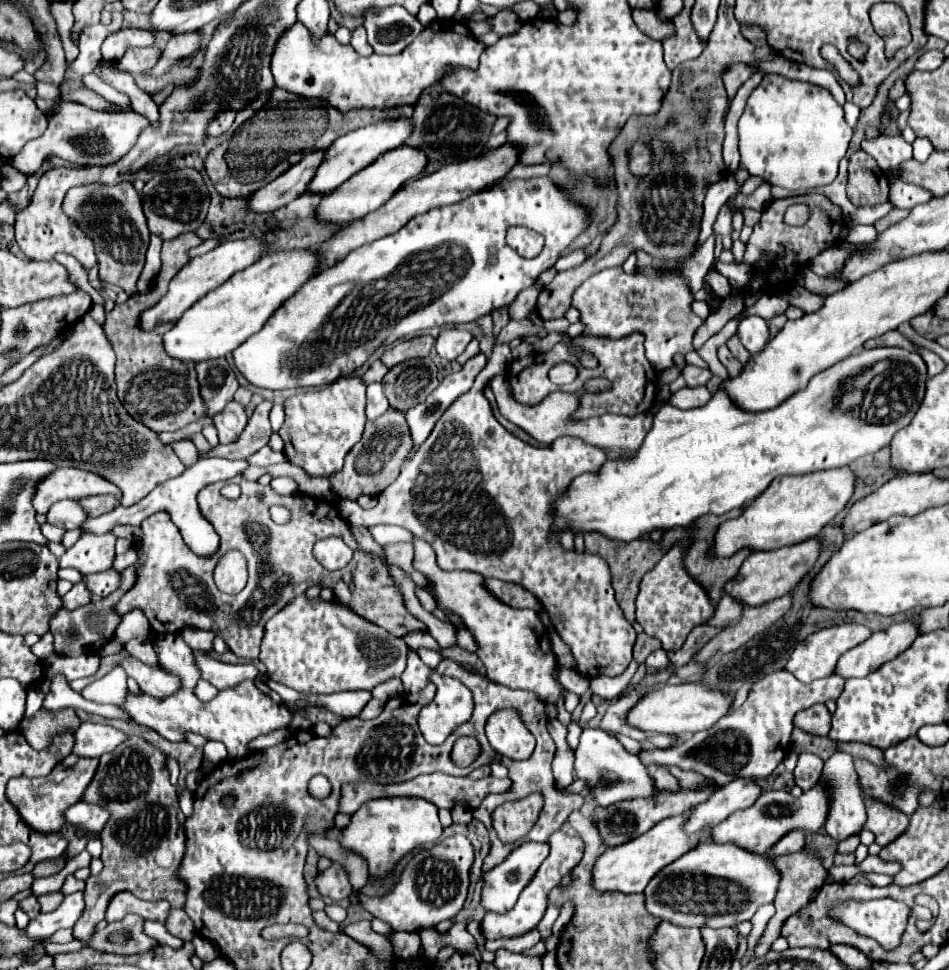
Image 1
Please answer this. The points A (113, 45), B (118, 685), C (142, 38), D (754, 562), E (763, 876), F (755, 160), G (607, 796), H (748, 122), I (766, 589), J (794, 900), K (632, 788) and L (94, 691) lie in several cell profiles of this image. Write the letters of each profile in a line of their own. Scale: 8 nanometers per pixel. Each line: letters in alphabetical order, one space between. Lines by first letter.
A C
B L
D I
E
F H
G K
J

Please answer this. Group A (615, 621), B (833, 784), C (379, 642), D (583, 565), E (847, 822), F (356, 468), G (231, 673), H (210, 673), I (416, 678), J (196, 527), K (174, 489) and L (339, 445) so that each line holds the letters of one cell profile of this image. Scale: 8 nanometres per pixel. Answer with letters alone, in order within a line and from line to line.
A D
B E
C
F
G H
I
J K
L

